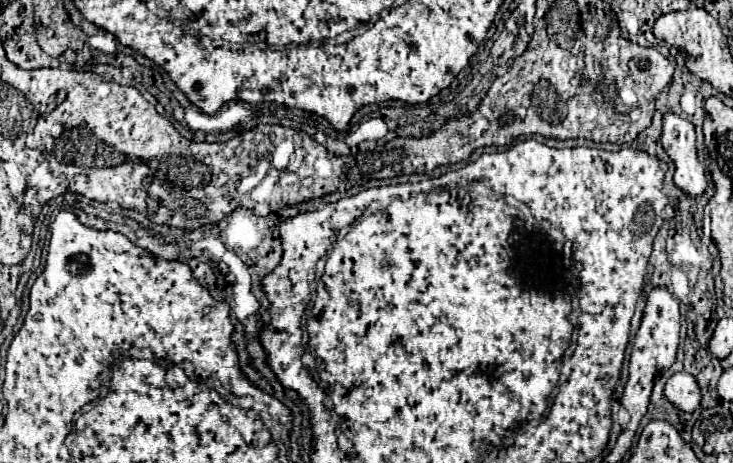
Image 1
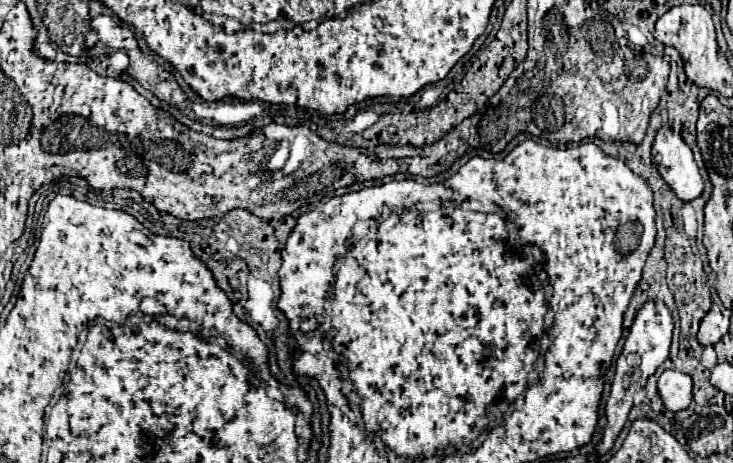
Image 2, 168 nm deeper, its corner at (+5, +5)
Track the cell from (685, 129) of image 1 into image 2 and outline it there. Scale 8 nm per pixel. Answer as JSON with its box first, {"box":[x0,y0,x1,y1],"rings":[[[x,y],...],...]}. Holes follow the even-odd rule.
{"box":[652,126,704,202],"rings":[[[662,126],[656,134],[652,164],[680,200],[690,202],[702,194],[704,180],[692,158],[692,150],[686,146],[682,136],[668,126]]]}

